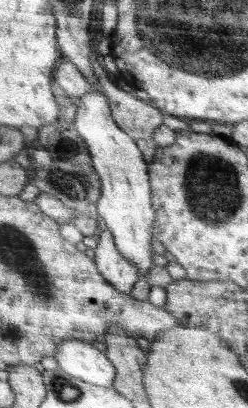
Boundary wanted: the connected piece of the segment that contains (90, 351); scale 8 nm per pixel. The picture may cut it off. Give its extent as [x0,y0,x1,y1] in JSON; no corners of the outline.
[55,339,119,387]

